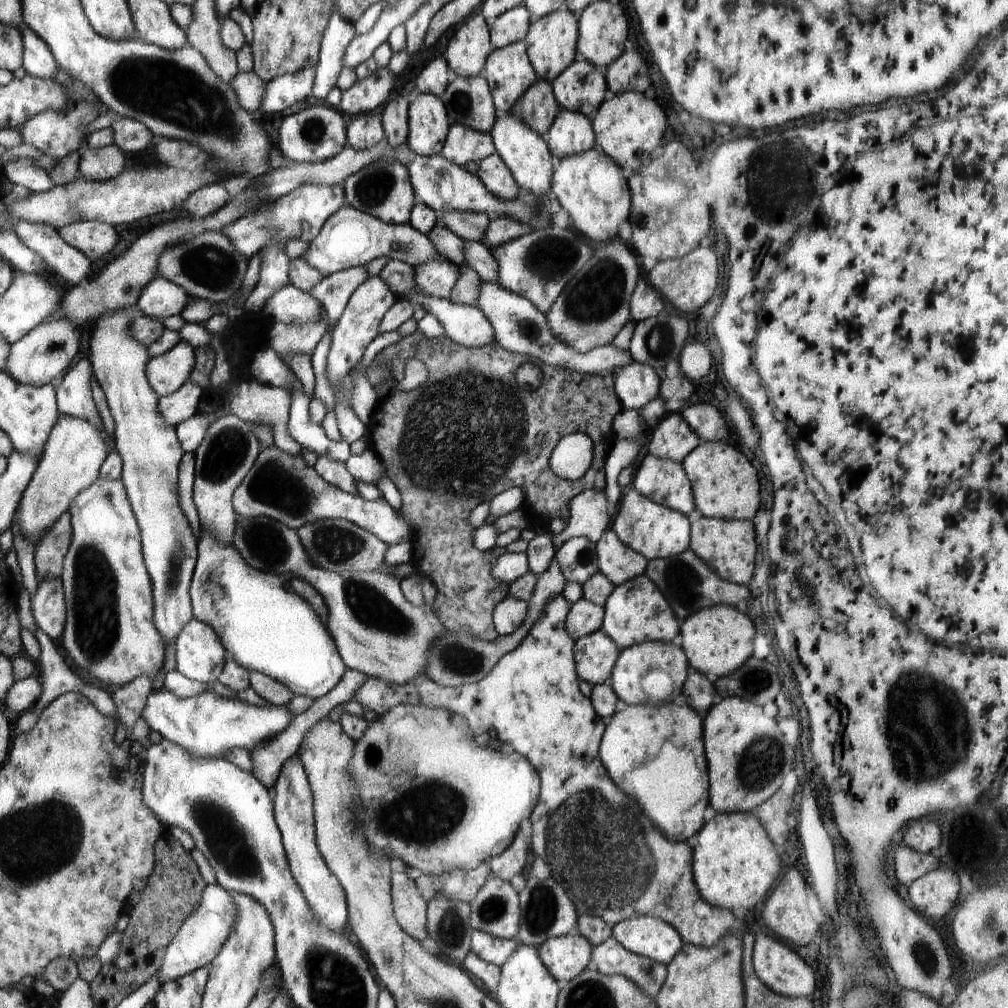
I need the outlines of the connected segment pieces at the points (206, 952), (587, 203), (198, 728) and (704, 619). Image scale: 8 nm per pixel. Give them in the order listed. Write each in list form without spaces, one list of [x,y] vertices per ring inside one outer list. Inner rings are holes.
[[[218,884],[207,885],[198,908],[182,923],[180,930],[166,948],[162,964],[158,968],[158,978],[162,982],[173,981],[204,966],[208,967],[222,950],[226,938],[234,928],[235,920],[236,904],[229,891]]]
[[[598,147],[561,158],[552,175],[551,191],[572,219],[572,227],[586,240],[614,240],[619,236],[620,224],[629,220],[632,208],[629,179],[620,165]]]
[[[159,683],[150,692],[146,706],[142,710],[142,719],[151,731],[158,732],[164,739],[184,748],[192,758],[224,757],[230,748],[250,748],[274,738],[288,728],[293,717],[287,706],[276,706],[271,703],[254,706],[238,698],[226,698],[215,693],[203,692],[195,697],[180,698],[170,694]]]
[[[718,604],[694,612],[680,626],[682,650],[687,656],[691,670],[698,671],[711,679],[732,674],[752,656],[753,638],[756,634],[750,618],[743,607]]]

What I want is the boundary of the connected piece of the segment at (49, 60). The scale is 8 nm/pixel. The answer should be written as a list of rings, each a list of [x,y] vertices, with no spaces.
[[[24,22],[19,27],[24,37],[24,63],[23,67],[28,75],[36,78],[52,79],[58,68],[52,52],[48,50],[46,43],[34,34]]]

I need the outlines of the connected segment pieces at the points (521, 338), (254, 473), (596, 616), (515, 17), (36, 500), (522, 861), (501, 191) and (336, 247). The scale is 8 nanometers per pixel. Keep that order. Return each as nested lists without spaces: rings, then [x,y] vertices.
[[[480,280],[480,294],[478,294],[477,307],[488,318],[488,322],[494,330],[494,338],[508,352],[518,355],[531,356],[538,363],[546,363],[548,367],[563,368],[566,371],[578,372],[579,375],[596,375],[607,372],[614,375],[616,368],[622,368],[624,364],[630,364],[633,358],[629,351],[621,350],[613,345],[601,346],[590,350],[586,354],[580,354],[568,344],[560,342],[548,328],[546,315],[538,312],[538,309],[528,300],[510,290],[506,290],[499,283]]]
[[[274,444],[261,448],[254,466],[234,491],[232,497],[234,512],[242,517],[270,518],[294,530],[306,524],[314,524],[316,520],[346,519],[372,532],[378,540],[388,545],[412,540],[412,532],[408,524],[402,520],[402,515],[399,511],[393,510],[385,500],[367,501],[358,494],[352,496],[328,484],[326,480],[322,480],[322,476],[316,472],[314,466],[308,466],[304,462],[301,453],[290,456]]]
[[[580,600],[570,605],[570,612],[566,616],[564,629],[574,638],[582,638],[602,628],[603,607],[586,600]]]
[[[523,4],[498,16],[489,27],[492,50],[523,41],[529,31],[529,18]]]
[[[68,415],[57,422],[39,459],[36,474],[25,488],[25,495],[21,496],[16,522],[26,538],[33,543],[41,540],[41,536],[76,502],[77,496],[97,482],[110,448],[109,440],[98,424]]]
[[[518,834],[506,852],[502,852],[500,856],[490,860],[488,866],[492,870],[492,876],[510,881],[514,874],[522,872],[526,864],[526,852],[530,848],[530,844],[526,844],[524,840],[526,838],[522,834]]]
[[[498,153],[487,156],[478,164],[477,175],[482,180],[484,188],[492,196],[496,196],[496,200],[514,200],[520,194],[513,174]]]
[[[345,202],[322,226],[318,236],[308,244],[304,256],[306,264],[318,270],[323,277],[352,267],[365,266],[374,258],[391,258],[406,262],[410,266],[420,266],[428,260],[440,258],[427,235],[414,230],[410,224],[389,224],[376,216],[352,208]]]

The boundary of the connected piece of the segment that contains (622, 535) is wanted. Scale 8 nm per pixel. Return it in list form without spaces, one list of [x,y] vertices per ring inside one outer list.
[[[633,487],[623,495],[618,506],[619,511],[614,524],[612,524],[612,530],[622,541],[622,544],[644,556],[647,561],[668,558],[684,552],[689,547],[690,516],[684,516],[682,512],[656,504],[654,500],[642,496]]]

